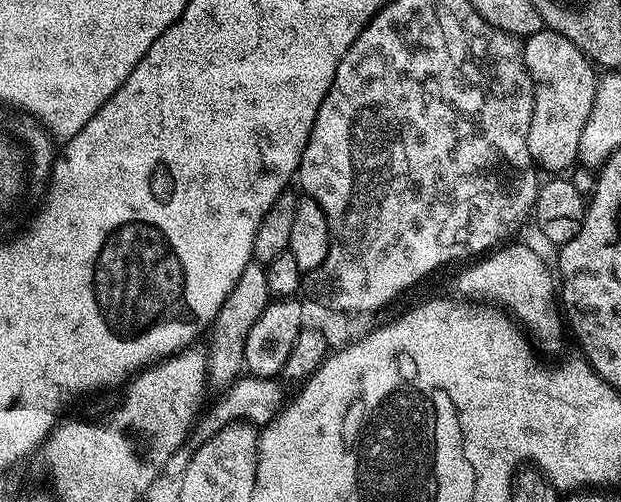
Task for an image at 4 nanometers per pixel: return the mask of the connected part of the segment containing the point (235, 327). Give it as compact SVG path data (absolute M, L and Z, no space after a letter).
M251 263L239 275L235 287L223 299L223 307L219 307L217 318L208 330L209 349L207 348L207 381L210 386L230 386L242 376L245 369L245 348L247 335L251 335L251 327L255 327L255 319L263 315L263 311L271 304L265 266Z

